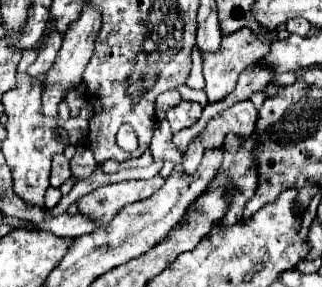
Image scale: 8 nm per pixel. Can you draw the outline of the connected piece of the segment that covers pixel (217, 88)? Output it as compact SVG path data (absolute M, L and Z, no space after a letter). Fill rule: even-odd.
M238 29L236 33L224 35L222 37L222 45L218 51L214 53L204 53L202 57L202 67L204 67L204 79L206 79L206 95L208 95L208 103L216 103L220 99L226 99L228 93L234 91L238 75L252 63L262 61L266 55L270 53L270 41L260 41L260 37L256 37L250 29Z

